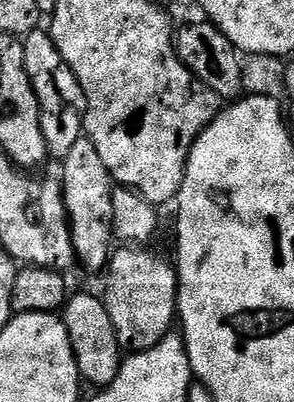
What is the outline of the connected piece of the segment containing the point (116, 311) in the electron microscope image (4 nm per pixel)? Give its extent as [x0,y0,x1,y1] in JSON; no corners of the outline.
[104,245,178,353]

